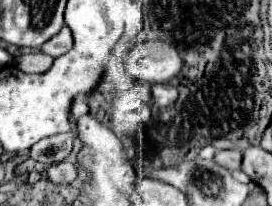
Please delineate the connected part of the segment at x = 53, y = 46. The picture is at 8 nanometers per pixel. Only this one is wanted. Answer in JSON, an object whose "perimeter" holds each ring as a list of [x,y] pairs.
{"perimeter":[[[65,25],[55,37],[51,37],[43,47],[41,51],[51,55],[51,57],[59,57],[63,53],[67,53],[69,49],[73,47],[73,35],[71,35],[71,29]]]}

